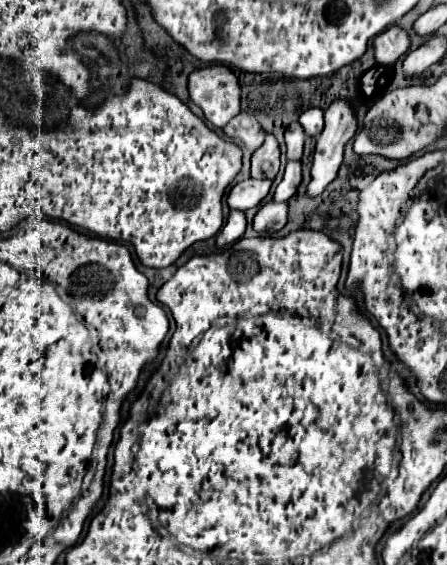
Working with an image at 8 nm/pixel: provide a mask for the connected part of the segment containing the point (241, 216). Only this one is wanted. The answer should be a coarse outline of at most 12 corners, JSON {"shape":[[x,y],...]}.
{"shape":[[231,211],[217,233],[217,247],[225,249],[243,237],[247,219],[243,211]]}

